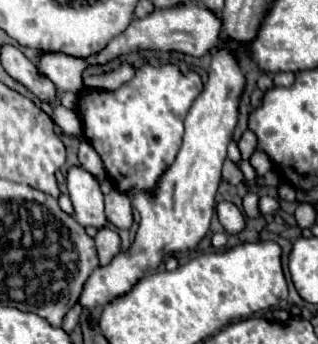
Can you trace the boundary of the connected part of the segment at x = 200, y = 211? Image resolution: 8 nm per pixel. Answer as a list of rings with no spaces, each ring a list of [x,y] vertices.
[[[219,50],[211,58],[209,82],[185,118],[183,146],[175,162],[171,168],[167,168],[167,172],[163,172],[159,184],[155,184],[151,192],[139,192],[137,188],[127,190],[127,198],[139,210],[141,222],[135,234],[135,242],[127,250],[119,250],[119,254],[115,254],[109,264],[97,266],[85,282],[79,304],[89,312],[89,324],[93,324],[93,312],[97,308],[117,300],[123,296],[123,292],[131,292],[131,288],[149,270],[159,268],[165,252],[171,248],[179,248],[179,252],[193,250],[207,234],[215,208],[215,192],[221,182],[221,166],[227,158],[227,144],[237,124],[237,106],[243,88],[245,76],[239,64],[227,50]]]

